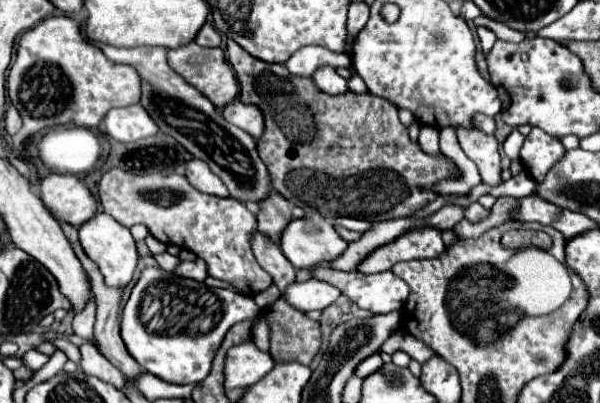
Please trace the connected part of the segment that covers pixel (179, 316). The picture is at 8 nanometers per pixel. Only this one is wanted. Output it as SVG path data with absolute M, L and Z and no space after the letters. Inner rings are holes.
M145 268L123 308L121 338L147 372L171 384L197 384L211 372L215 352L227 330L239 320L251 320L257 314L259 308L249 296L183 280L161 268ZM197 320L205 320L205 334Z

